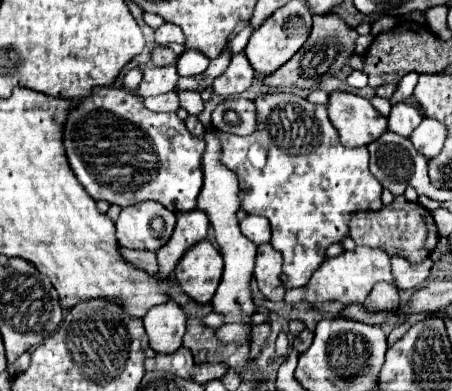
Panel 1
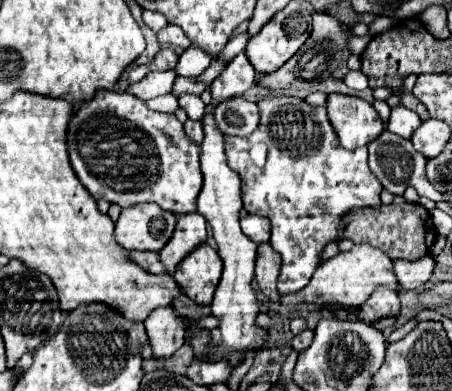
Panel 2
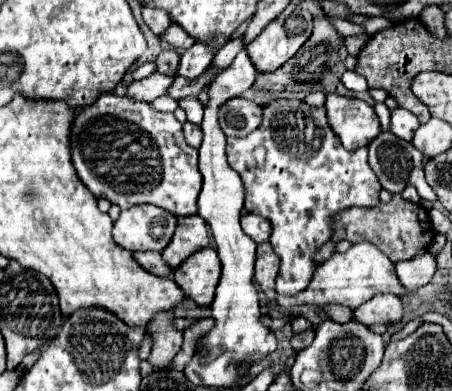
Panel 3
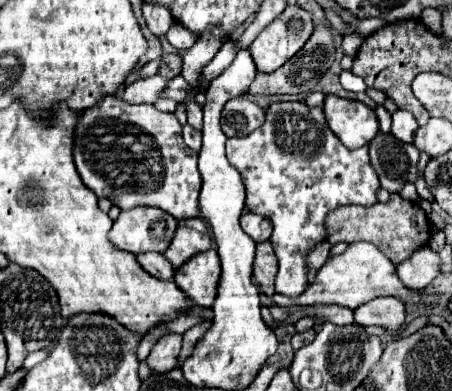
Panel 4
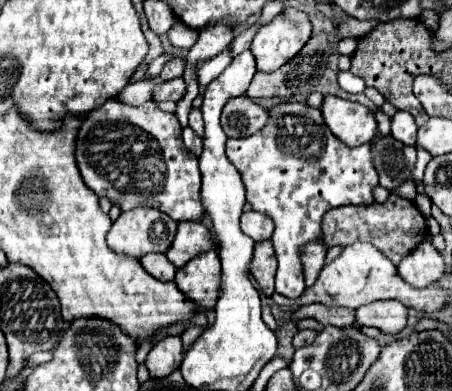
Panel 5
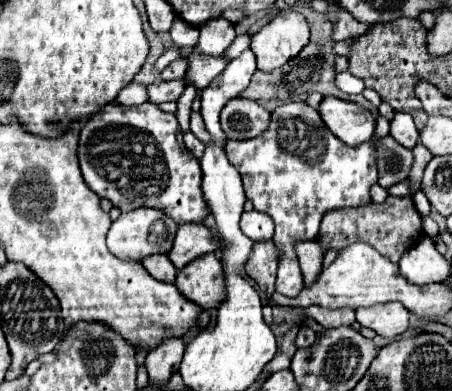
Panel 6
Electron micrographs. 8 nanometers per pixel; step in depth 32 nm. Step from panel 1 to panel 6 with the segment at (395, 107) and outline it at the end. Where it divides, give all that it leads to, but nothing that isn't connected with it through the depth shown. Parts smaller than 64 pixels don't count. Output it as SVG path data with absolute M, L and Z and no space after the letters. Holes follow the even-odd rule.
M396 112L396 116L390 122L390 136L402 146L414 148L418 142L418 128L414 126L412 116L406 112Z

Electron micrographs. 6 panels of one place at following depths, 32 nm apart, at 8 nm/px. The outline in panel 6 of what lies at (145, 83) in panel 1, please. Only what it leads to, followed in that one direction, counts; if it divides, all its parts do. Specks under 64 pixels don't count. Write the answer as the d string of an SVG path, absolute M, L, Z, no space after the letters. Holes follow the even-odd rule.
M130 82L126 88L122 88L116 98L116 102L124 104L124 106L140 106L146 100L148 100L148 86L136 84L136 82Z

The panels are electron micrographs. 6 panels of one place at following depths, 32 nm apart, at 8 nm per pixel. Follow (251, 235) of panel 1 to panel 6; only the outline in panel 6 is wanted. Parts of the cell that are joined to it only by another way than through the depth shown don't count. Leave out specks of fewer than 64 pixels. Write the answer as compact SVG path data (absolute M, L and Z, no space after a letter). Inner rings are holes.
M250 210L250 212L244 212L244 214L242 214L240 230L242 230L250 240L260 242L260 240L270 240L270 238L272 238L272 234L274 234L274 224L272 224L272 218L270 218L268 214Z

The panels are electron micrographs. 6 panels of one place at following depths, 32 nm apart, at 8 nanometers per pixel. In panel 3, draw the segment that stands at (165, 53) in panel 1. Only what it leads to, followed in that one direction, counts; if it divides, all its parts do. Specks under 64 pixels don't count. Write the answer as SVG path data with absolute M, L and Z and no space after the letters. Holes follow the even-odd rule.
M164 50L158 58L156 58L156 70L162 74L176 74L180 56L174 50Z

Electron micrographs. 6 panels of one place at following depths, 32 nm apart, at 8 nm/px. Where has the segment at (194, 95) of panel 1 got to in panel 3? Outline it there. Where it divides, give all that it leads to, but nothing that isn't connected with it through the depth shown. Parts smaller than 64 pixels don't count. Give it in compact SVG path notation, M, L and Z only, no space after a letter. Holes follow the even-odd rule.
M186 96L184 100L180 100L180 108L186 112L186 116L188 116L190 122L194 122L194 124L202 122L204 104L196 96Z

